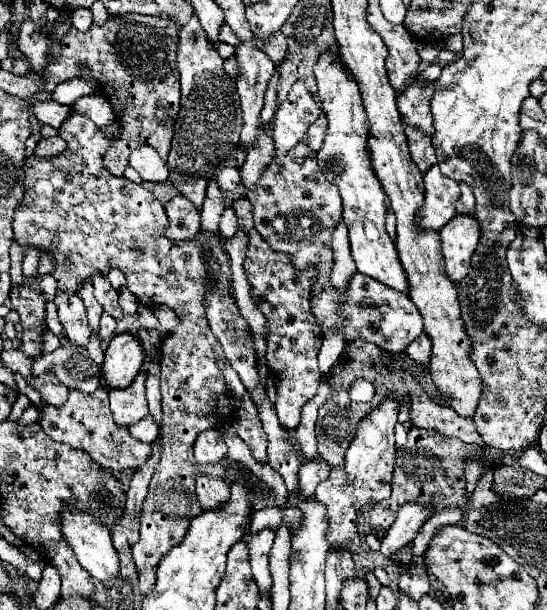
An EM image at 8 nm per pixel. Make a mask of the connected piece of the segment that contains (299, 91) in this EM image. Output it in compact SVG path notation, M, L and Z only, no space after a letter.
M295 82L287 100L279 106L273 122L273 140L277 154L287 154L297 142L303 140L307 128L319 118L321 108L303 82Z

